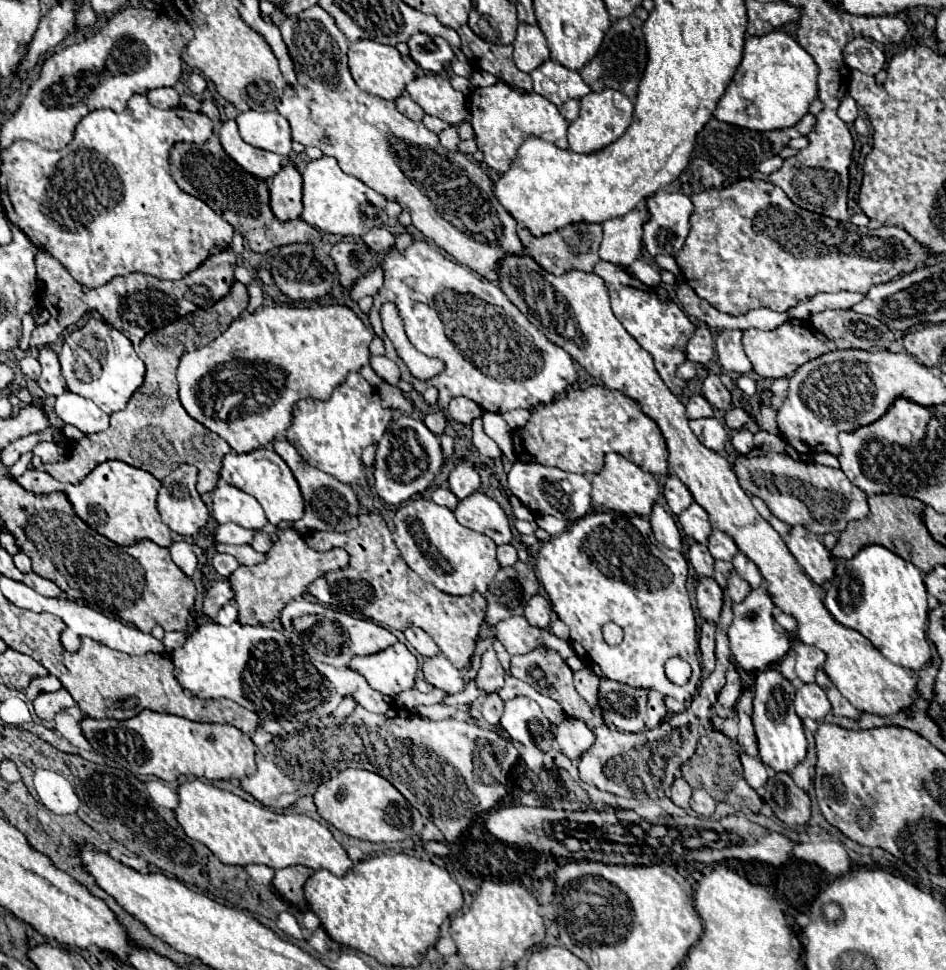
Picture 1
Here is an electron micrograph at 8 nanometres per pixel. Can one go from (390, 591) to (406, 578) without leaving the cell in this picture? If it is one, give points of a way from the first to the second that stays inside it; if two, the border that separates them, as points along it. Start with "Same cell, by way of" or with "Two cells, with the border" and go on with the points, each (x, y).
Same cell, by way of (400, 587)

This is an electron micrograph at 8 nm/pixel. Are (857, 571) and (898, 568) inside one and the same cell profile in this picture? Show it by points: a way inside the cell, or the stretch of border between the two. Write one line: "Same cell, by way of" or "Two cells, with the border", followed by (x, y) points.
Same cell, by way of (889, 579), (896, 566)

